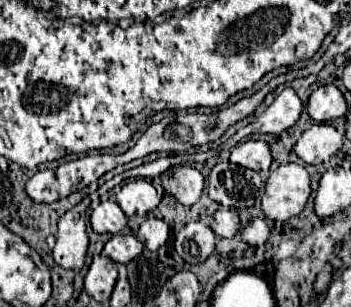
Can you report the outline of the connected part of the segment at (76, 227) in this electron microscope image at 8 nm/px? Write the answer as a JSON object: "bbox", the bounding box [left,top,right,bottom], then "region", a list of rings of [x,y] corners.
{"bbox":[53,197,90,269],"region":[[[89,197],[84,198],[59,219],[53,259],[63,269],[81,269],[85,265],[85,255],[87,255],[87,245],[89,245],[85,211],[90,203]]]}

